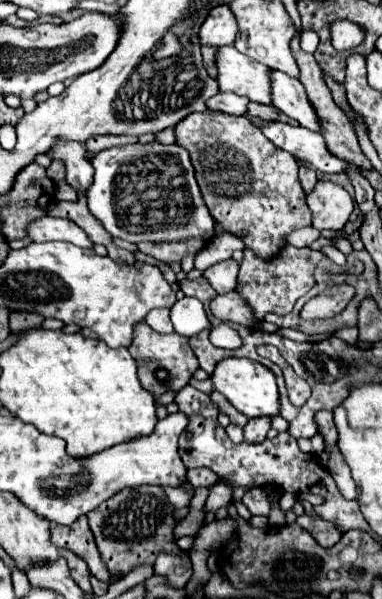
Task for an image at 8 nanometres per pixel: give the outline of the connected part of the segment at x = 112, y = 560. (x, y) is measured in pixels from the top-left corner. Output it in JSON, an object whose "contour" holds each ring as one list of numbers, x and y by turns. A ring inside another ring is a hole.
{"contour":[[140,485,136,489,122,489,118,495,110,497,108,501,104,501,100,507,92,509,86,515,90,529,94,533,94,539,96,539,98,551,102,555,102,561,112,575,110,581,118,581,120,577,128,575,132,569,136,569,140,565,154,565,154,561,160,553,186,555,186,551,182,551,172,539,172,529,176,525,172,511,174,509,166,501,162,487],[134,499,146,499,146,517,144,519,140,517,140,509,136,507]]}

